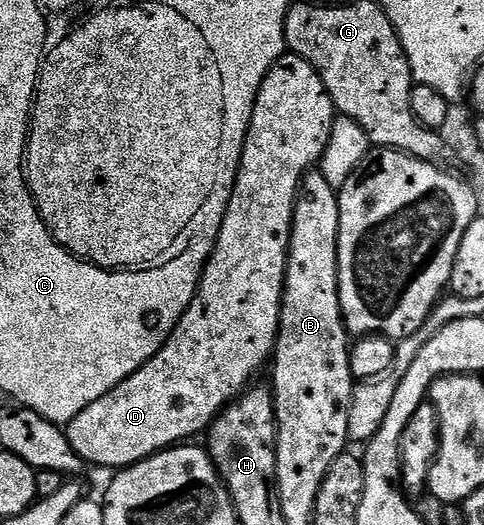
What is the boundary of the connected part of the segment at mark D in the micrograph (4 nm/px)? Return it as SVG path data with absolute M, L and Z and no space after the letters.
M293 53L281 55L272 65L270 72L264 77L264 81L258 90L256 105L250 118L250 127L246 130L246 142L242 144L242 160L238 166L238 175L234 179L234 188L230 194L228 209L224 213L220 237L216 241L212 257L206 263L202 280L198 283L198 291L194 294L194 300L191 301L188 309L180 317L180 321L174 326L174 331L168 337L166 344L139 371L132 373L123 383L116 385L116 389L112 389L104 397L100 397L100 401L92 401L92 405L88 405L88 409L79 413L65 428L72 449L76 449L76 453L82 459L83 464L95 463L98 467L114 467L113 469L131 467L132 464L144 461L149 455L154 455L157 451L165 451L167 447L182 445L193 440L190 438L193 435L200 434L201 431L203 434L213 423L215 417L251 386L252 380L250 378L265 363L267 366L271 362L274 342L278 339L282 290L286 284L286 258L290 255L290 230L292 230L292 221L294 220L294 202L298 200L298 192L306 172L315 170L321 164L322 157L328 149L328 141L332 137L335 118L334 102L330 94L326 92L326 86L320 77L320 73L316 73L316 69L308 61L304 61L304 57Z

